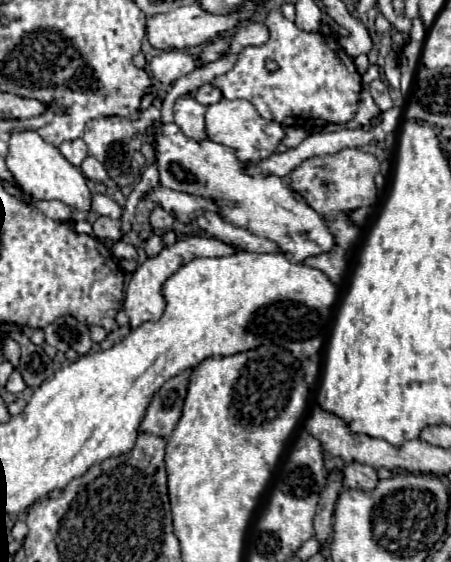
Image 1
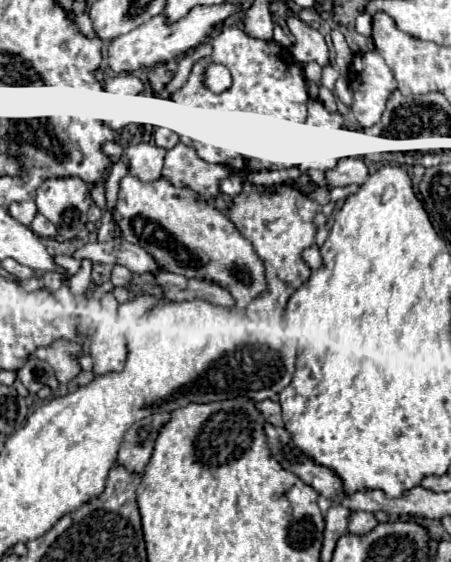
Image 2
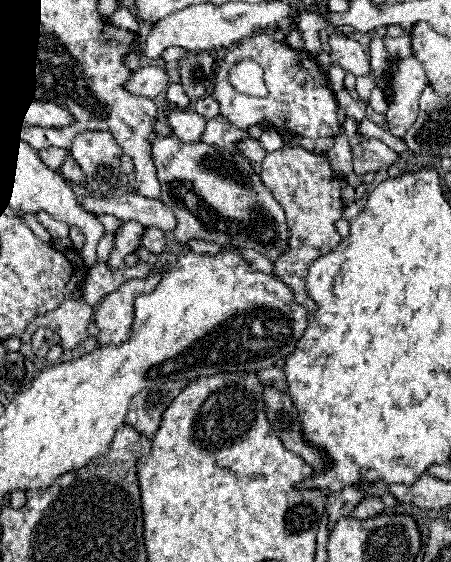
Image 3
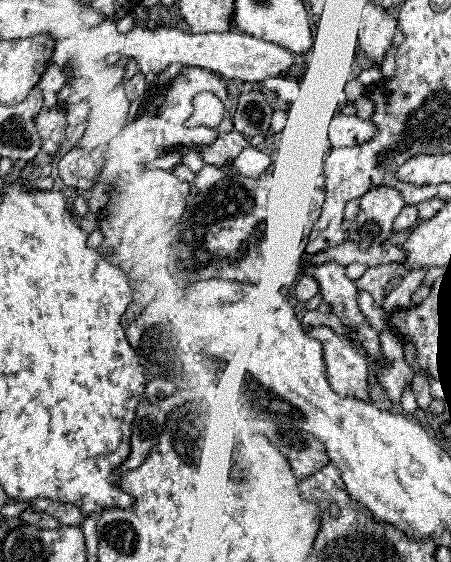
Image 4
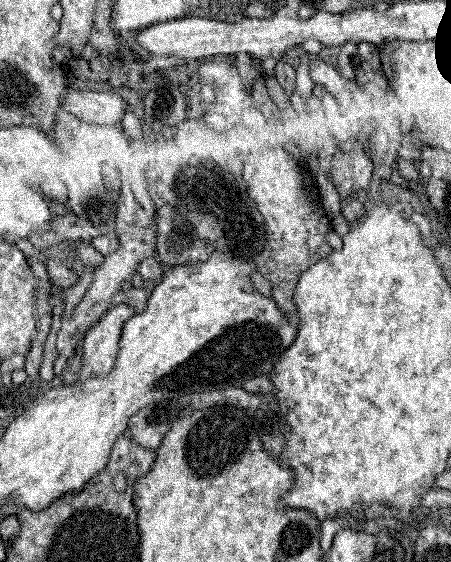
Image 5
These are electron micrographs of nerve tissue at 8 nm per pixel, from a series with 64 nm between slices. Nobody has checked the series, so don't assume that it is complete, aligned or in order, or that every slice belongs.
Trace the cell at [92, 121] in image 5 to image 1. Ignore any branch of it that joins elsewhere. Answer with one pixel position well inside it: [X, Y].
[167, 67]

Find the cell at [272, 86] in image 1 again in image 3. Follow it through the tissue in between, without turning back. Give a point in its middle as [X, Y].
[298, 102]

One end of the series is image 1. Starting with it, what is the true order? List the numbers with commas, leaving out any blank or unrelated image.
1, 2, 3, 4, 5

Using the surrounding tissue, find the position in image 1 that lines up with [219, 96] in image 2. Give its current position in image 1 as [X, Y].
[271, 86]

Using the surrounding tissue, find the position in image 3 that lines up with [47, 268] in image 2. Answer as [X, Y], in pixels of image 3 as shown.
[77, 222]

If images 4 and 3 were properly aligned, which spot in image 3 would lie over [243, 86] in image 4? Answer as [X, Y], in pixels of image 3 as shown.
[211, 52]

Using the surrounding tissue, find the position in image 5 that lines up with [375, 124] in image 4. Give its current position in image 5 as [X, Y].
[75, 99]

